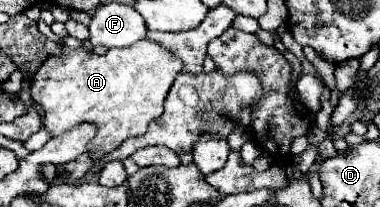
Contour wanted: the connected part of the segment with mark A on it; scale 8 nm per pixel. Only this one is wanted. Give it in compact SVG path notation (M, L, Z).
M149 38L123 50L109 50L103 56L95 56L95 52L85 46L63 46L59 56L49 56L41 64L31 84L31 94L41 102L45 110L43 124L53 136L77 126L77 122L95 122L99 130L89 142L89 152L93 160L99 160L121 146L123 140L147 132L149 122L163 114L165 96L181 70L181 58Z

